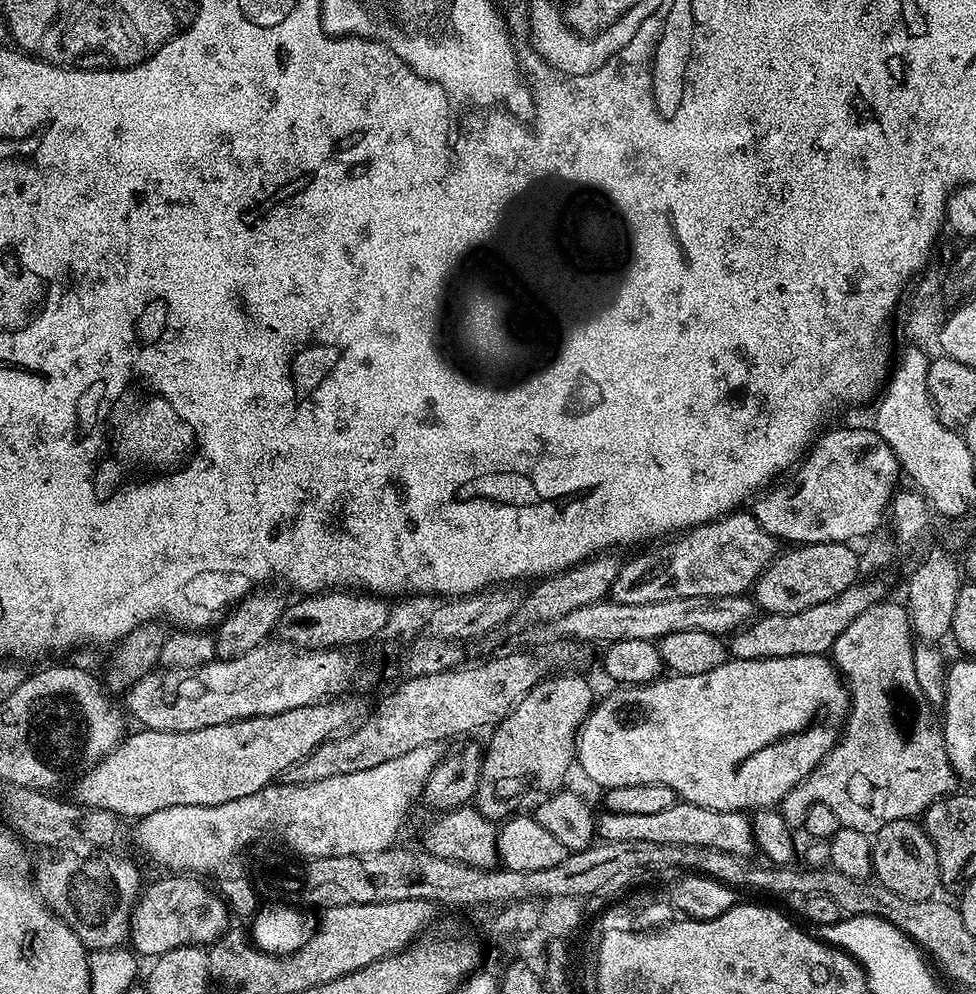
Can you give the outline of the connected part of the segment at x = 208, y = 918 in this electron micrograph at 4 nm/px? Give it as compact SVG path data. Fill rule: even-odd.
M164 874L161 880L141 891L130 912L130 947L133 952L144 958L155 958L182 946L211 946L228 931L230 927L230 909L219 895L199 884L199 879L188 874Z

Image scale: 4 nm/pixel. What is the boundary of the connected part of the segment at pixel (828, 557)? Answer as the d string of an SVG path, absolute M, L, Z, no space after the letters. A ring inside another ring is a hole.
M848 542L801 544L777 555L772 564L756 580L752 596L765 613L798 613L818 602L829 601L854 584L858 574L859 553Z

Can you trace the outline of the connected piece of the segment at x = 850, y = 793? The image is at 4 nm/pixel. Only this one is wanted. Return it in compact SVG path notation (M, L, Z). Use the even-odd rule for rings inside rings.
M891 598L872 604L870 610L862 610L862 614L838 634L830 659L848 690L848 718L839 741L826 758L780 801L778 810L789 828L803 829L806 810L815 804L825 804L838 814L843 827L875 834L890 822L919 817L935 800L943 800L957 791L958 777L950 766L941 721L937 713L936 716L932 713L935 712L933 705L928 703L926 694L922 694L918 677L914 675L913 647L914 635L907 607L900 602L895 604Z

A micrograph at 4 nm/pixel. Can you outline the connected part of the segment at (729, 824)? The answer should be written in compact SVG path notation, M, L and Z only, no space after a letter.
M677 802L658 814L614 814L607 810L598 816L598 836L610 842L670 842L678 846L710 846L743 858L757 851L752 837L752 821L743 811L719 812L702 806Z

